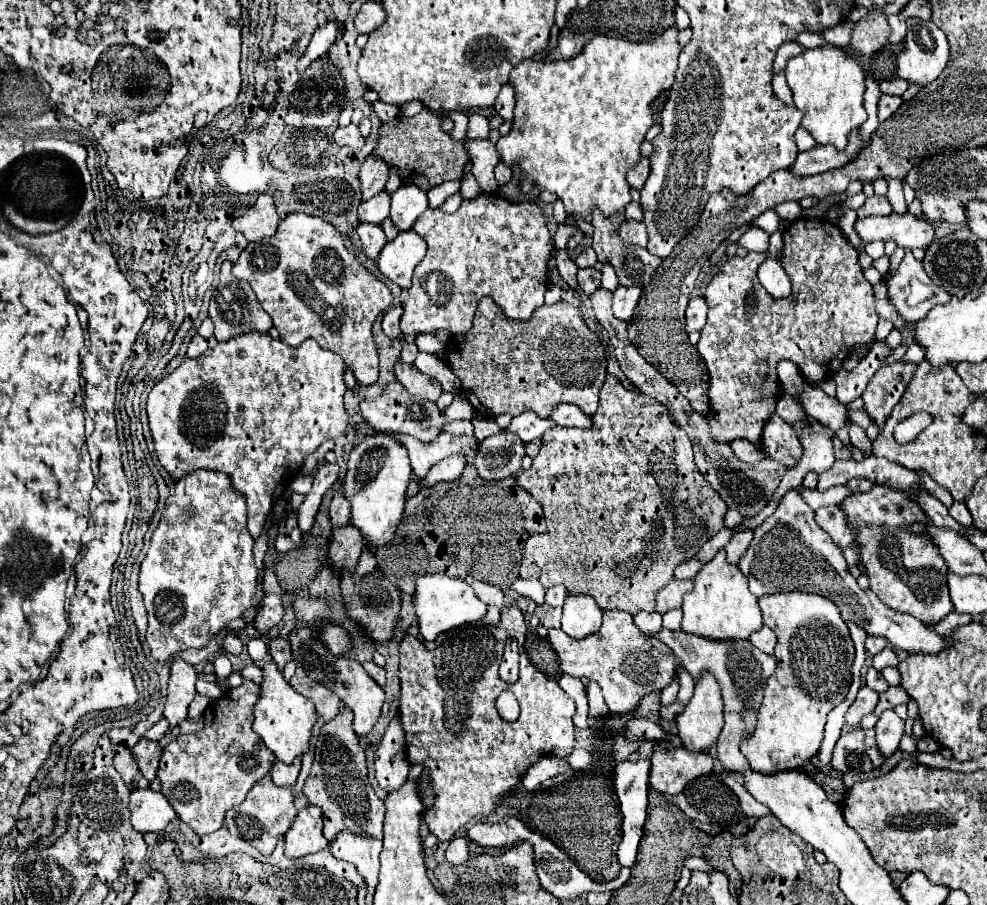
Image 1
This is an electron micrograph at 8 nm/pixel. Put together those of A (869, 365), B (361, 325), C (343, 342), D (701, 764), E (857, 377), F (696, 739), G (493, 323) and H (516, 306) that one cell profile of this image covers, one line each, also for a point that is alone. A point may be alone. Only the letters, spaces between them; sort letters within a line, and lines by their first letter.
A E
B C
D
F
G
H

